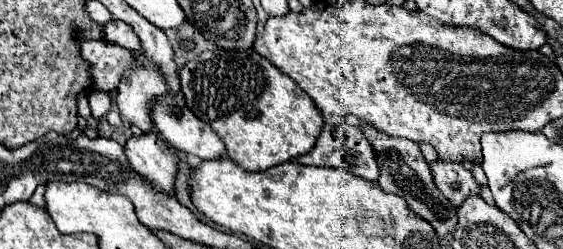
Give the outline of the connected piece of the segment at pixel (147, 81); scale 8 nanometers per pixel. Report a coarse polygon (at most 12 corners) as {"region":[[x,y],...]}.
{"region":[[150,62],[118,86],[120,114],[152,132],[152,104],[166,82]]}

